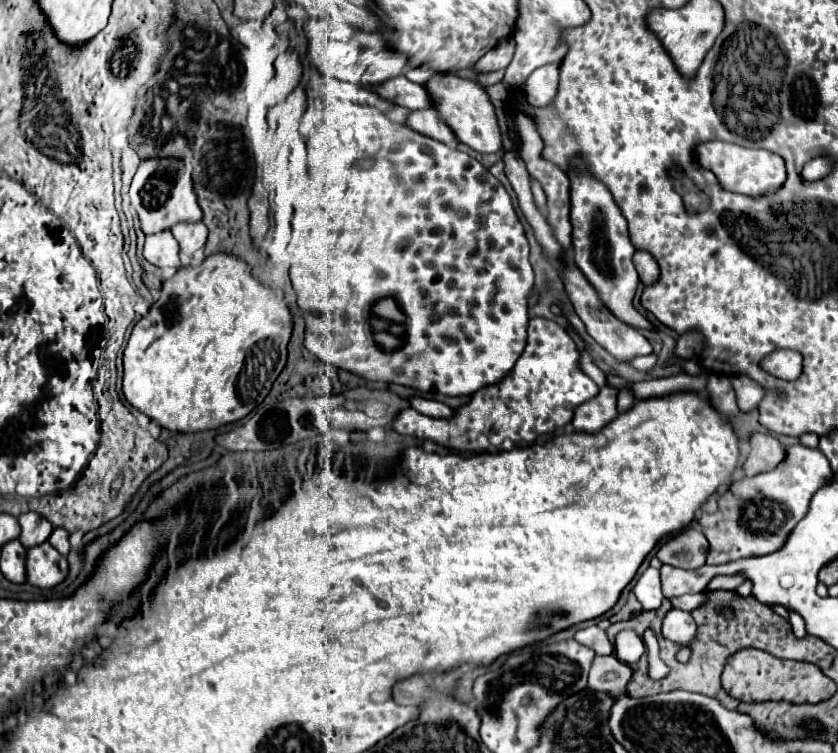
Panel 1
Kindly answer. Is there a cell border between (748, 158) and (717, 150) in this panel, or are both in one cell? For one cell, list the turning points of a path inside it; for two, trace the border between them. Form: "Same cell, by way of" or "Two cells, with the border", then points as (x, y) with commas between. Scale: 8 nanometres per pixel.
Same cell, by way of (730, 163)

